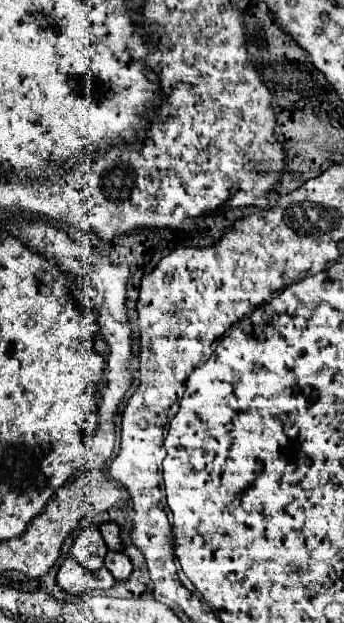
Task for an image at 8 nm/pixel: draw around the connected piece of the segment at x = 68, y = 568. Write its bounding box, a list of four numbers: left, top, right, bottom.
[58,557,92,595]

